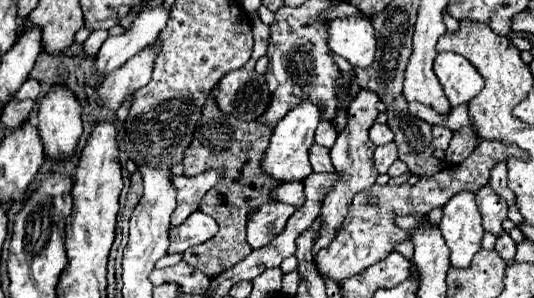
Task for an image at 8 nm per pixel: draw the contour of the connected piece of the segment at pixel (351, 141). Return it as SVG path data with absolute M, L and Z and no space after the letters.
M361 90L357 94L357 98L349 104L349 114L347 114L347 128L337 136L337 142L335 146L331 148L331 160L333 160L333 166L337 168L337 172L341 174L341 178L333 184L331 192L327 194L327 198L323 200L323 206L321 206L321 216L323 216L323 232L319 236L319 240L315 242L315 248L313 252L319 252L321 248L325 248L329 242L331 242L331 236L335 236L335 232L339 230L339 224L343 222L343 216L347 216L349 212L349 206L351 206L351 200L355 194L359 194L361 190L365 188L371 188L375 184L375 178L377 178L377 172L375 172L375 166L373 166L373 152L375 152L375 146L371 144L369 140L369 128L373 126L375 118L377 118L377 102L379 102L379 96L375 96L375 92L367 92L367 90Z

